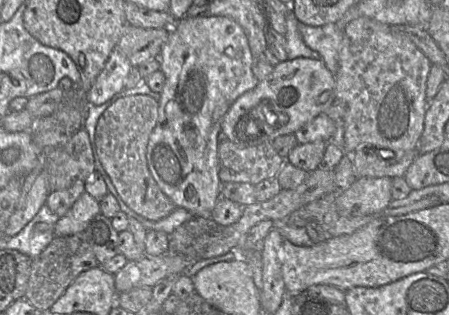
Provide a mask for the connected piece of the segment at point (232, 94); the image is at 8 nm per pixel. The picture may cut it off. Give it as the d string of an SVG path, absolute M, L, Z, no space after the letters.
M212 16L212 17L184 17L178 20L173 27L169 28L169 37L165 45L163 46L160 56L160 71L165 75L165 84L162 92L160 93L159 113L157 124L153 129L146 151L146 159L149 171L154 178L155 182L162 190L162 192L177 206L189 211L194 217L211 218L211 213L215 207L217 200L221 197L221 180L219 178L219 156L218 145L219 142L224 140L225 137L222 134L221 125L223 118L235 102L245 92L253 89L258 84L258 79L253 73L253 55L249 47L247 36L243 28L234 20L224 16Z

